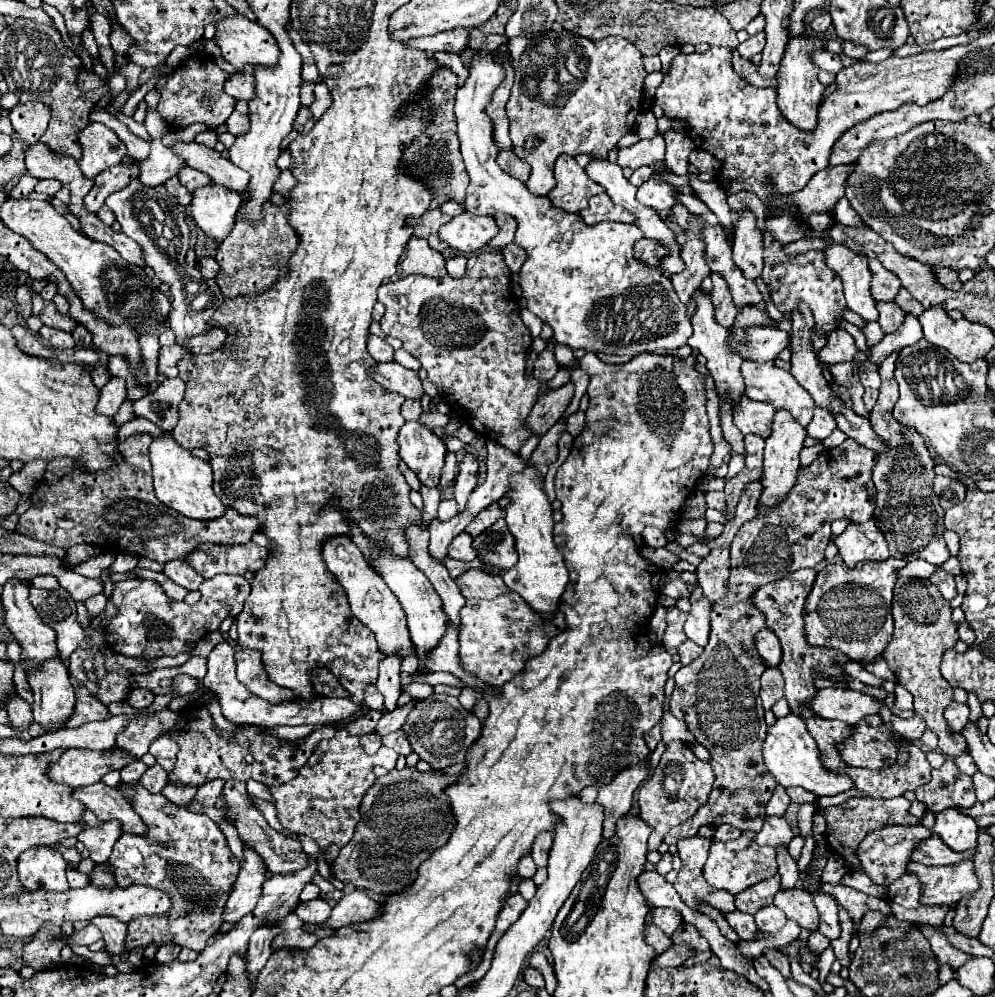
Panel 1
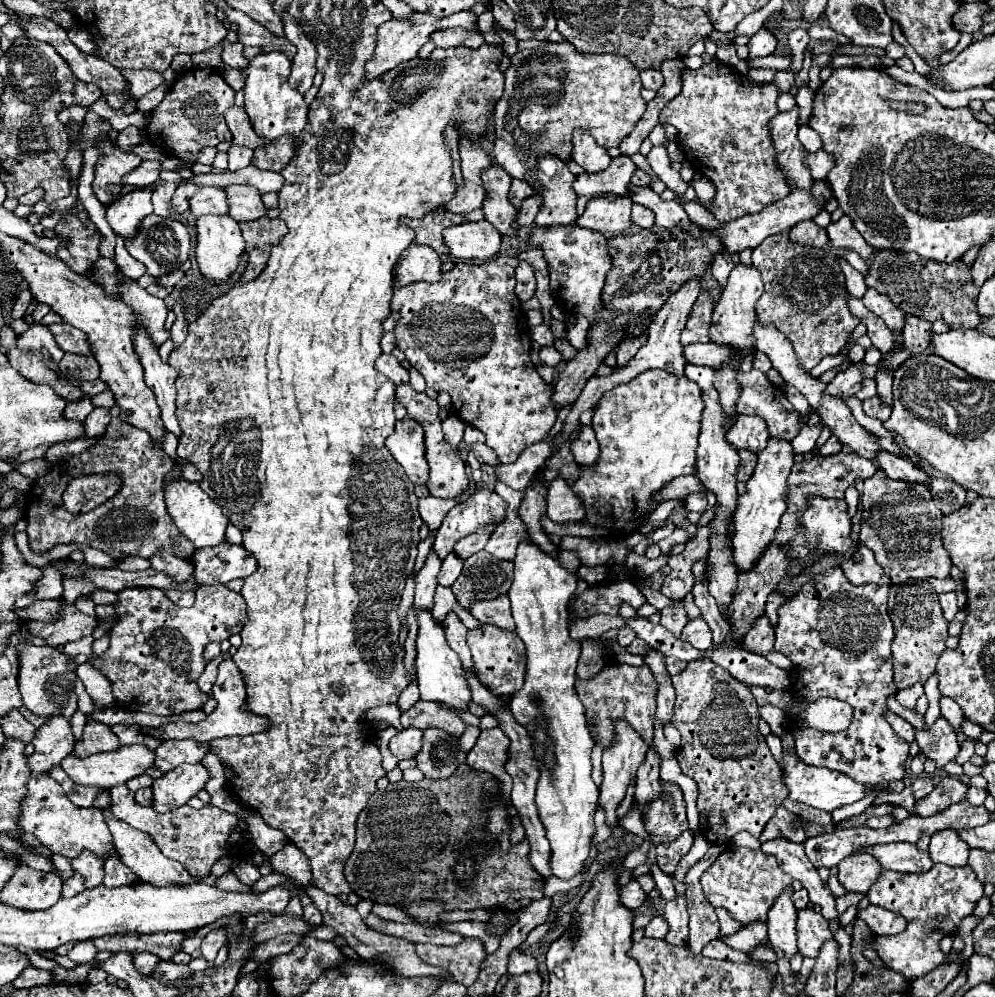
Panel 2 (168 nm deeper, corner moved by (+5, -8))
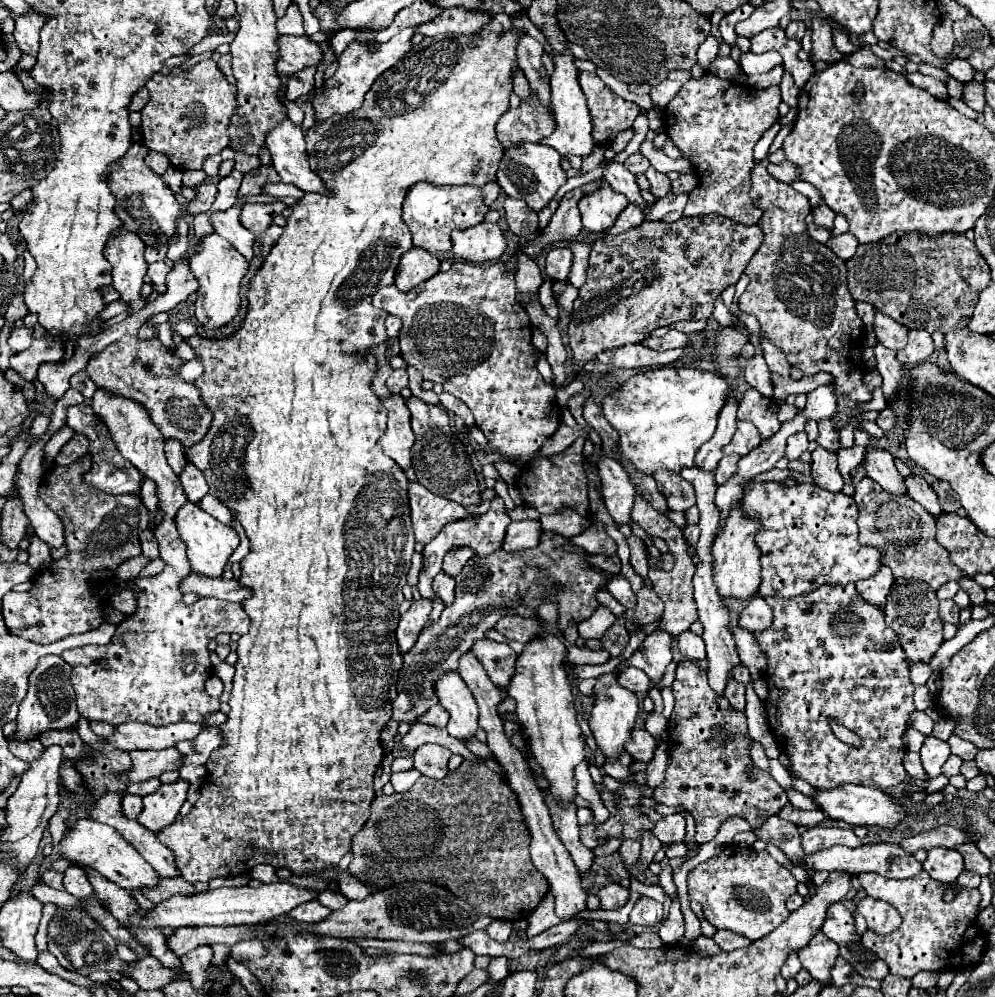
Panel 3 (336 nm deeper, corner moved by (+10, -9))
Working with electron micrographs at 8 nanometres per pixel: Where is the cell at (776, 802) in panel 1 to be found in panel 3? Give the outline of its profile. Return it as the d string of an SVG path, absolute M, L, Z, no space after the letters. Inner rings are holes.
M778 814L770 816L758 830L754 830L756 836L768 844L778 846L792 862L796 862L798 866L804 864L804 850L802 850L802 838L798 832L798 826L782 820Z

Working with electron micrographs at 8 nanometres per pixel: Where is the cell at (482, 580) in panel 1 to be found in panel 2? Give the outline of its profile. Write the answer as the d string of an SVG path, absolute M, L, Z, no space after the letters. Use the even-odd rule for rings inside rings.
M507 595L487 599L487 601L475 601L471 609L473 609L471 615L475 619L479 619L481 623L495 625L495 627L501 627L507 631L515 631L515 623L511 617L511 605L509 605Z

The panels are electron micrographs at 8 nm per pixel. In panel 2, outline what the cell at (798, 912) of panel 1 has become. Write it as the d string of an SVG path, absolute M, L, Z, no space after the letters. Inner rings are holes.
M807 907L799 911L797 937L799 937L799 953L815 959L821 945L833 939L833 933L829 929L829 923L821 917L821 913L815 913L811 907Z

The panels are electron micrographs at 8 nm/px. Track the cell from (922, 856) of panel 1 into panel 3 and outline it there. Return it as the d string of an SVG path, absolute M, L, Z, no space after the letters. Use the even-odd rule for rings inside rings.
M864 844L860 848L848 848L848 846L832 846L828 850L820 850L816 854L806 854L804 862L810 868L816 870L848 870L852 874L862 874L862 872L876 872L884 878L912 878L922 872L922 864L912 856L906 854L906 850L898 844Z

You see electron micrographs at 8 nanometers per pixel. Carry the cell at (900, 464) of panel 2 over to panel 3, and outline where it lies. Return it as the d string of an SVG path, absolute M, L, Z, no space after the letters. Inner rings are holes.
M910 474L904 478L904 484L906 484L906 490L908 490L908 496L912 500L916 500L918 504L922 504L930 514L934 516L940 516L942 510L940 510L940 504L938 504L938 498L932 490L932 486L918 474Z

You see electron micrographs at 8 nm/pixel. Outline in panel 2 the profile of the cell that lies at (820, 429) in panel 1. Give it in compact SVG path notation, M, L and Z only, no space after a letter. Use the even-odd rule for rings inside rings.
M805 425L805 427L799 431L799 435L791 441L793 453L795 453L795 455L805 455L805 453L809 453L809 451L815 447L815 441L817 441L821 429L823 429L823 425Z

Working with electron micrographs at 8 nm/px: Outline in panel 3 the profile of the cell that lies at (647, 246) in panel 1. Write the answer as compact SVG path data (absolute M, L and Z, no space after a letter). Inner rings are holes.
M720 214L708 216L682 216L676 222L642 222L640 226L618 234L602 236L592 244L588 262L588 282L578 290L572 320L568 326L570 350L574 372L580 372L588 362L594 362L600 352L614 350L628 344L638 344L660 326L672 326L680 320L704 320L712 314L716 296L728 286L736 284L746 264L764 240L760 222L744 226Z

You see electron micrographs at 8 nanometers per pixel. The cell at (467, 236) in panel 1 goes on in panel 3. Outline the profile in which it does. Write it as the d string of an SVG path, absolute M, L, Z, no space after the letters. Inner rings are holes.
M480 222L466 230L452 232L452 252L474 264L498 260L506 250L506 240L498 224Z

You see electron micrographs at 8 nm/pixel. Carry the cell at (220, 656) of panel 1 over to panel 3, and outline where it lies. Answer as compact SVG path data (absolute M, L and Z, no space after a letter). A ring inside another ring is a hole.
M128 722L118 726L116 734L108 738L120 750L166 750L182 740L194 740L206 726L194 722L174 722L170 726L150 726L142 722Z

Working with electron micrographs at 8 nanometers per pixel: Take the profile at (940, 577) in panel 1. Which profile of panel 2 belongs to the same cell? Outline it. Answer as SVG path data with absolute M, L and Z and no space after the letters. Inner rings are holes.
M943 593L943 595L939 595L939 603L941 603L941 609L943 609L945 619L947 619L947 621L953 621L955 615L957 615L957 611L959 611L955 593Z

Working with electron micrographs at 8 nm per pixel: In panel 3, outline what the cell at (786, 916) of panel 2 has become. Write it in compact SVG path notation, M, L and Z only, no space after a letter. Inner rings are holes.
M790 952L788 954L788 958L786 958L786 962L784 962L784 966L782 966L782 976L788 980L788 978L794 978L796 974L798 974L798 970L800 970L802 966L800 966L800 960L798 960L798 954L794 954L794 952Z

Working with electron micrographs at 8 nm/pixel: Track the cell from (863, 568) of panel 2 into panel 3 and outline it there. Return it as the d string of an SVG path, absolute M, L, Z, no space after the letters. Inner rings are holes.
M880 566L880 570L878 570L872 578L856 582L856 588L858 588L858 592L862 594L862 598L864 598L866 602L876 604L878 608L884 608L886 594L888 594L892 582L894 582L892 570L890 570L888 566Z

